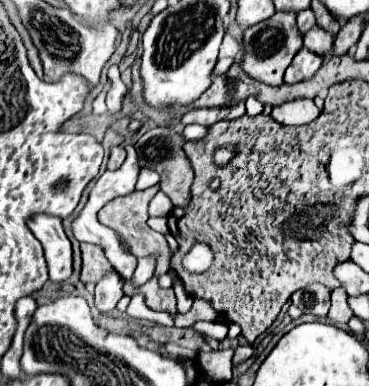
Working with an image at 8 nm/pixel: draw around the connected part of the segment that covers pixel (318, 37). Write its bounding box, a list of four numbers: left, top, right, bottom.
[304,27,334,57]

